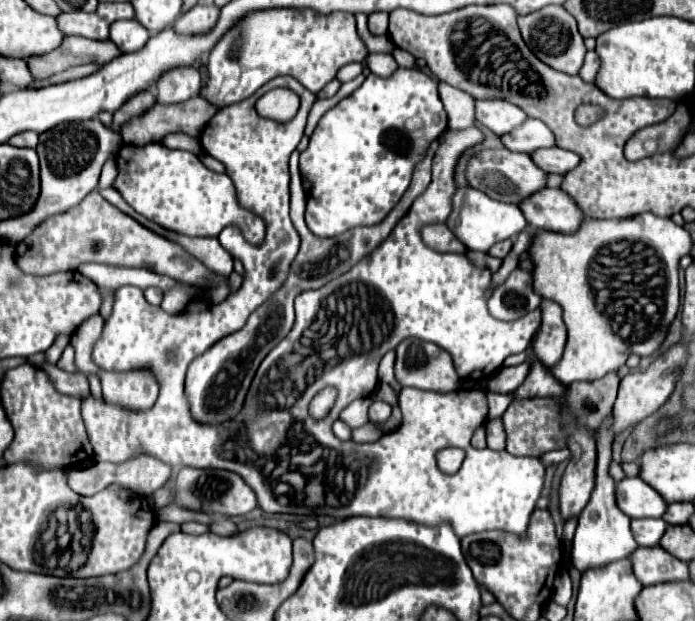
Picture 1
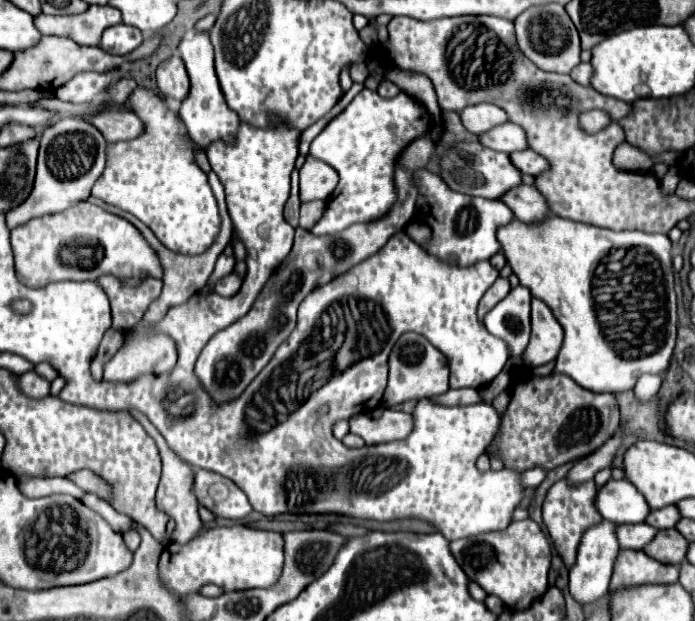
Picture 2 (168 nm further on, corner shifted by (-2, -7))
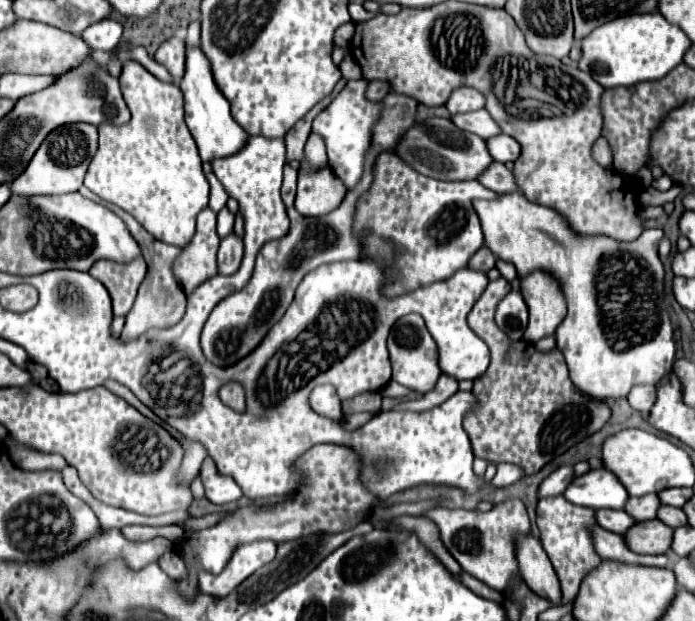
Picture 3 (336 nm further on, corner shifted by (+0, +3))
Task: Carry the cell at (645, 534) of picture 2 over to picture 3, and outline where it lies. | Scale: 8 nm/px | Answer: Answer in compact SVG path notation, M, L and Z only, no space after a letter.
M596 510L596 516L598 526L616 534L624 534L634 524L634 520L624 510Z

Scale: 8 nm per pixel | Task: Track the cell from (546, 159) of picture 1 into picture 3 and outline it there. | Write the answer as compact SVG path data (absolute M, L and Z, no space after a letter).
M498 134L498 138L488 138L484 142L496 162L514 162L520 156L520 144L506 134Z

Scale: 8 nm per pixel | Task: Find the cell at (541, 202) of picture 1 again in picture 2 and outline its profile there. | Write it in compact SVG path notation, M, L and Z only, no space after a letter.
M518 186L514 190L510 190L502 202L514 212L514 216L520 222L526 224L536 224L546 220L546 216L550 214L548 206L546 206L546 198L534 188L534 186Z

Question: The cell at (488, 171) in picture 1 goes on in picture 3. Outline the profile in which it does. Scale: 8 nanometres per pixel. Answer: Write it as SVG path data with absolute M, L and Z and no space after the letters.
M446 118L416 122L408 130L404 130L402 138L394 146L394 154L420 174L436 180L476 180L478 174L492 162L492 156L488 154L486 144L480 136L458 130Z

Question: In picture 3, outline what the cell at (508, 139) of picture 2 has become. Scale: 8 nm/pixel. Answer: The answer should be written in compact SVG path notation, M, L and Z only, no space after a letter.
M476 110L476 112L470 112L470 114L454 114L450 118L460 130L466 130L466 132L472 132L472 134L478 134L480 138L492 138L496 134L500 134L500 128L498 124L492 120L492 116L486 112L486 110Z

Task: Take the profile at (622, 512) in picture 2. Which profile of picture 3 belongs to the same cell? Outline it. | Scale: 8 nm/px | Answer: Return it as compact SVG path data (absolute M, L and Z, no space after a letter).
M606 468L588 470L586 474L576 476L562 496L576 506L586 506L592 510L600 508L618 510L624 508L624 502L628 500L626 488Z

